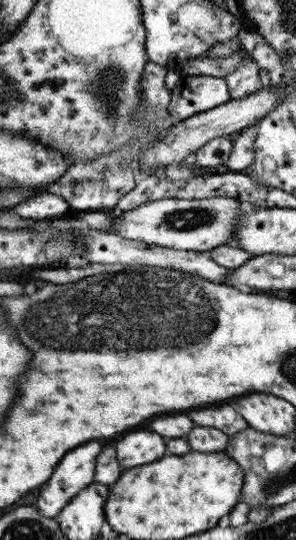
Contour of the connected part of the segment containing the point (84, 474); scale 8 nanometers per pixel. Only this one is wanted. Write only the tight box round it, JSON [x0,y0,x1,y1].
[36,442,102,518]

